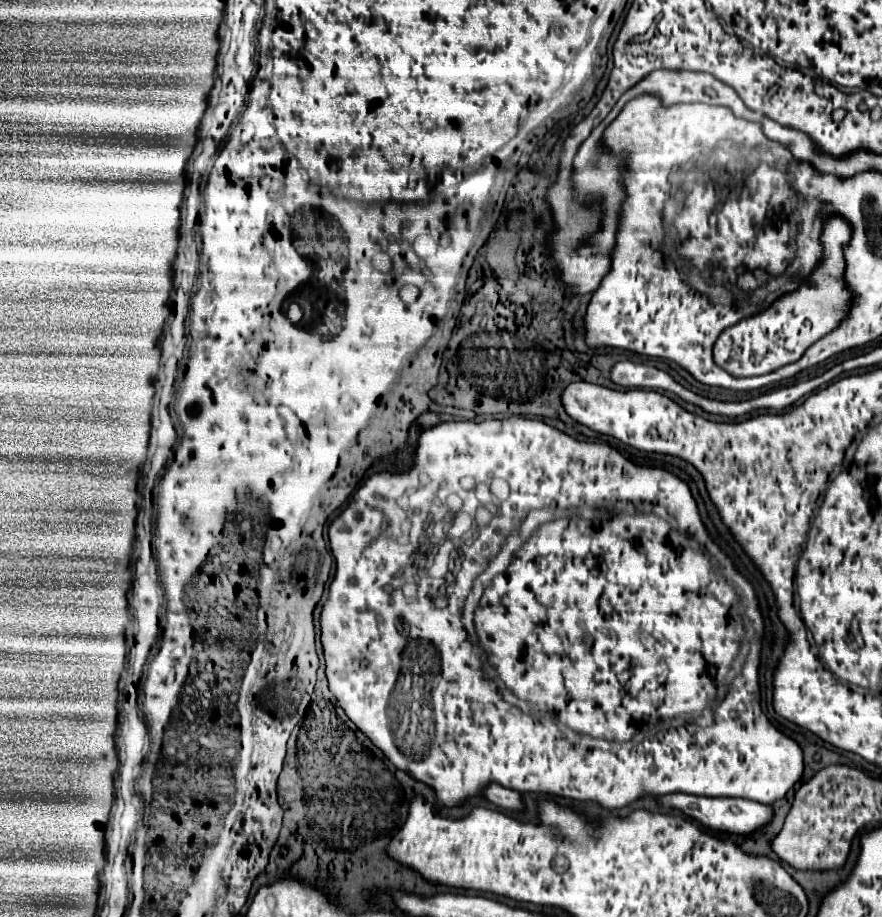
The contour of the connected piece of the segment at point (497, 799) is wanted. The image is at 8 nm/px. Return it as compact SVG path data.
M489 783L489 787L483 789L483 795L485 795L491 803L495 803L495 805L499 805L499 807L503 807L503 809L511 809L511 811L523 809L521 795L519 795L517 791L513 791L513 789L501 787L501 785L497 785L497 783Z

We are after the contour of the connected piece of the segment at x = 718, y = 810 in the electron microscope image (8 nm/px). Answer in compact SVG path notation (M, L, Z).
M671 793L665 797L659 797L659 803L665 807L677 807L683 811L687 817L697 819L705 827L713 831L723 831L723 833L735 833L735 835L745 835L761 825L765 825L773 817L773 809L769 805L761 805L757 801L749 799L727 799L727 797L699 797L699 795L687 795L687 793Z

